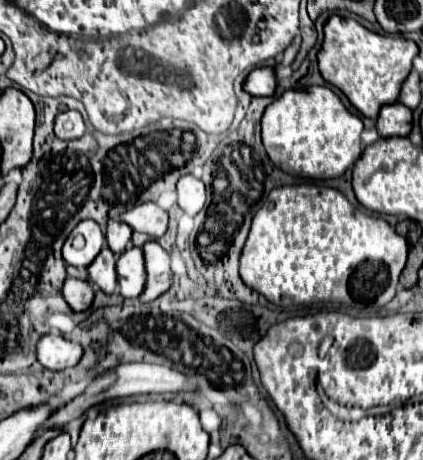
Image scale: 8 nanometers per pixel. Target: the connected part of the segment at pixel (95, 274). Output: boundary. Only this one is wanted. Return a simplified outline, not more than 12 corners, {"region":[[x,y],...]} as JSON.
{"region":[[109,247],[87,267],[89,279],[113,293],[117,289],[115,255]]}

